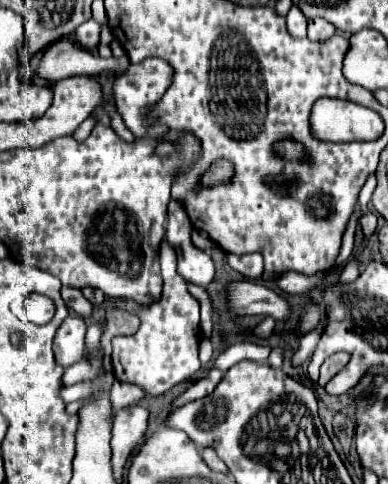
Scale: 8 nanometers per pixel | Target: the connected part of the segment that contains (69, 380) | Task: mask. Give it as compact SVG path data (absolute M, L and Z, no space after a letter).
M79 361L79 363L75 363L75 365L71 365L71 367L65 369L65 373L63 373L63 383L65 383L65 385L79 383L79 381L87 379L85 375L93 375L93 373L95 373L95 371L89 367L87 361Z

